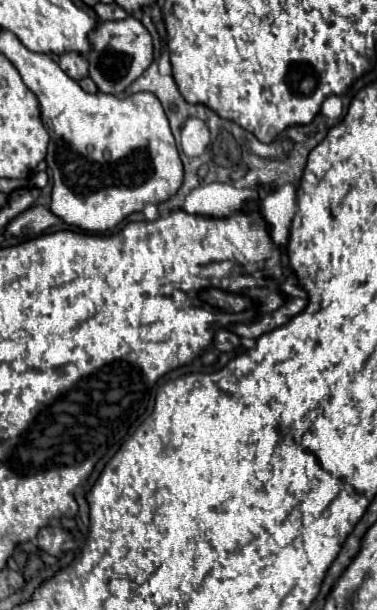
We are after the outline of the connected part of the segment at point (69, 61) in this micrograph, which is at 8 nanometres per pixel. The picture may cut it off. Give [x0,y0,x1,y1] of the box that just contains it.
[60,53,88,81]

